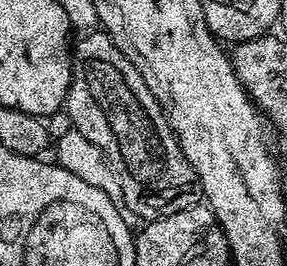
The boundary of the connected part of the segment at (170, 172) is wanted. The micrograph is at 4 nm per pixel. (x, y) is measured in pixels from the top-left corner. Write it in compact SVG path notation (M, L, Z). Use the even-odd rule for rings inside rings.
M88 32L83 35L80 43L75 43L71 51L72 83L68 89L66 111L71 129L82 132L90 144L94 144L105 158L115 159L116 134L120 134L120 154L124 157L125 170L119 171L122 184L124 206L132 209L143 220L170 216L174 212L182 212L186 208L197 205L202 198L202 187L196 177L194 168L180 151L180 143L176 141L176 133L164 115L164 109L154 100L150 88L146 88L146 80L130 64L130 60L120 51L104 32Z

